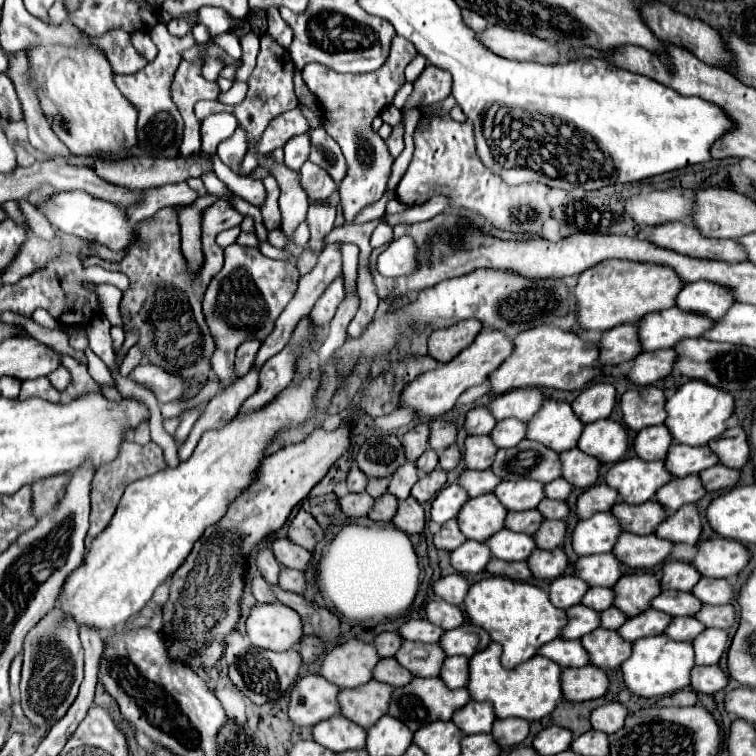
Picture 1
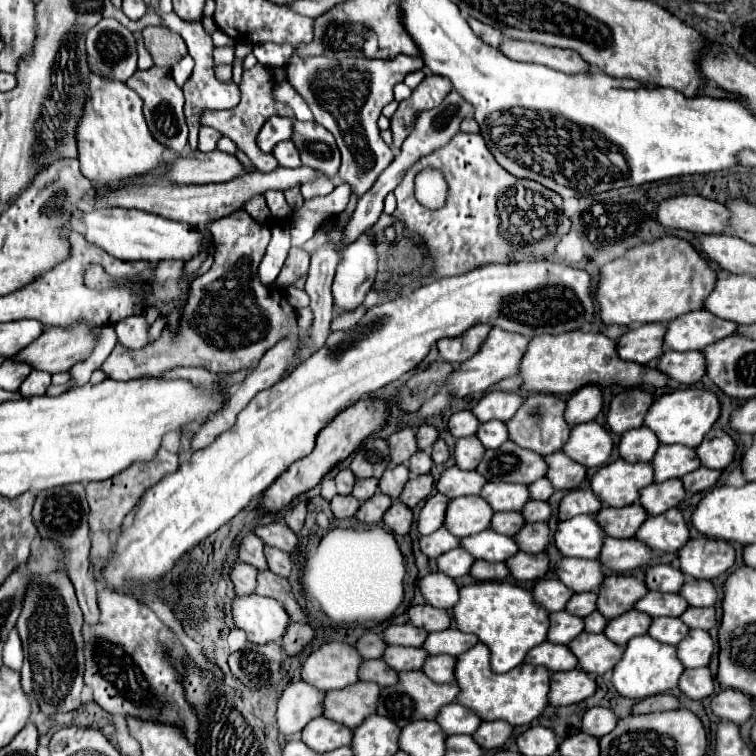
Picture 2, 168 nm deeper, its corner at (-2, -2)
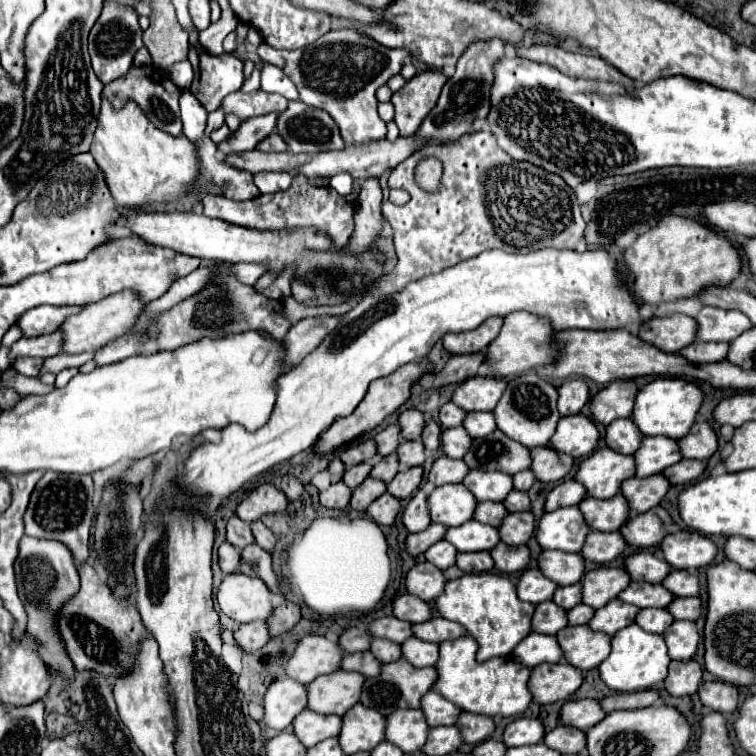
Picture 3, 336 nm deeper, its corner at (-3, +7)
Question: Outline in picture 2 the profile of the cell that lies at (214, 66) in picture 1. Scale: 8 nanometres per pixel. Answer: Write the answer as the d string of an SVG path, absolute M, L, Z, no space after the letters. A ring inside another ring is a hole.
M227 46L227 48L215 48L215 66L221 66L221 64L233 64L233 46Z

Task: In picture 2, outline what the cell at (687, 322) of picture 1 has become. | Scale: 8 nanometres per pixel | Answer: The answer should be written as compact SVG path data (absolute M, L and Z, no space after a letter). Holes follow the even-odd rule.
M707 310L687 312L677 316L667 324L667 332L663 338L665 350L703 350L709 342L717 342L721 338L731 336L737 330L735 322L725 322Z

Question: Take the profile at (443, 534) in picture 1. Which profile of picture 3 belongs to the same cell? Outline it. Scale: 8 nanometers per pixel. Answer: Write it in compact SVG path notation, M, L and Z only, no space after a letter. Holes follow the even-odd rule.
M430 523L428 529L420 531L420 533L410 533L406 537L406 551L416 557L420 553L424 553L430 545L434 545L436 541L442 539L442 533L446 533L446 527L444 525L438 525L438 523Z

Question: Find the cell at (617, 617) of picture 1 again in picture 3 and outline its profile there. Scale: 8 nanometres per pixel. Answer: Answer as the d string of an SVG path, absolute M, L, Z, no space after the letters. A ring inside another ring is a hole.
M580 603L574 609L568 609L566 615L568 615L568 625L586 625L592 619L594 609L590 609L588 605Z

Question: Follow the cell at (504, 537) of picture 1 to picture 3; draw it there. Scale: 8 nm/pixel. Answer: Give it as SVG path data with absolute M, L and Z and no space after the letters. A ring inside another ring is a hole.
M470 519L460 527L448 527L444 539L458 551L488 551L498 543L498 529Z

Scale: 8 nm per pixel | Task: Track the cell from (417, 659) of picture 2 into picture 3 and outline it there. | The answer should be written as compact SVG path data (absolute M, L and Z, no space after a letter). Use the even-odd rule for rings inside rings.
M374 639L370 643L370 653L380 661L380 663L392 663L398 661L402 657L400 653L400 645L386 641L386 639Z

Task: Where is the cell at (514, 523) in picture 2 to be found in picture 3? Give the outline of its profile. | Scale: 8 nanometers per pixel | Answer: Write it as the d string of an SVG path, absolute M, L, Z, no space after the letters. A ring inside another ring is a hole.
M484 501L484 503L478 503L478 505L476 505L472 517L474 517L476 521L480 521L480 523L498 527L498 525L502 523L502 517L506 517L506 509L504 509L502 503Z

